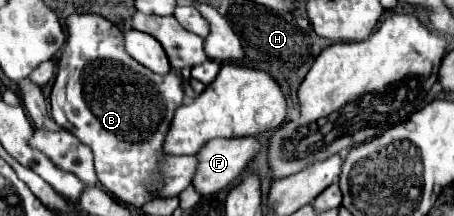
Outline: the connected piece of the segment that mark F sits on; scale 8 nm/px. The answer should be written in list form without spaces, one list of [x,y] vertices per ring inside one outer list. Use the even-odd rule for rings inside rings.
[[[216,138],[198,150],[198,172],[194,172],[192,186],[198,194],[214,194],[228,186],[256,156],[260,144],[256,138]]]

